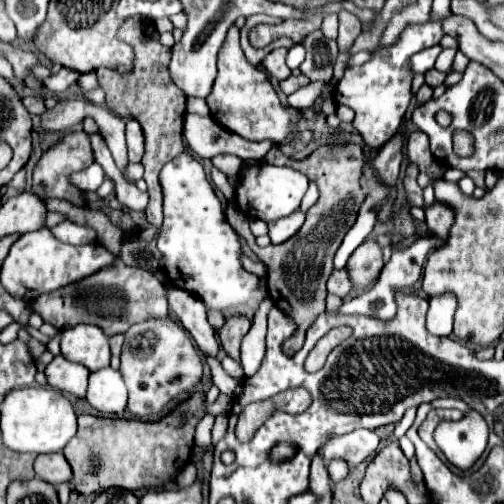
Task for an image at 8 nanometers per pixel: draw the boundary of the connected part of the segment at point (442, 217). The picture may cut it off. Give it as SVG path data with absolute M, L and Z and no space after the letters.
M432 204L430 208L426 208L426 224L428 224L428 234L446 242L450 228L453 224L454 212L452 208L448 208L446 204Z

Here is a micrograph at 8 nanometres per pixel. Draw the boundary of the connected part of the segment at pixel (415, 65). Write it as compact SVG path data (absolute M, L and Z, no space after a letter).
M430 46L430 48L426 48L426 50L422 50L422 52L418 52L418 54L414 54L412 56L412 72L414 74L418 74L418 72L428 72L432 66L434 66L434 62L436 62L436 58L438 58L438 54L442 52L442 46Z

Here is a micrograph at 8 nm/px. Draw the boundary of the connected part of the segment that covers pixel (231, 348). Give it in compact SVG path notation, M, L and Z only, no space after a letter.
M240 314L226 318L224 326L218 328L220 344L226 350L226 354L232 356L234 360L238 360L238 356L240 356L240 342L242 342L244 334L248 332L248 328L250 328L250 320Z

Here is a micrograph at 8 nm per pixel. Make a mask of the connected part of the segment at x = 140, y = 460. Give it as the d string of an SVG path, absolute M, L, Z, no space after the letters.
M194 394L158 422L78 416L78 434L64 448L64 456L74 472L74 490L78 494L98 494L112 486L142 490L166 484L188 464L194 446L194 428L200 418L204 414L228 414L230 402L226 394L220 394L212 406L204 408L204 394Z

